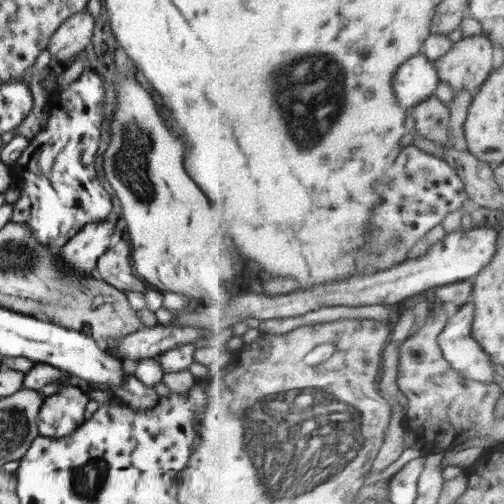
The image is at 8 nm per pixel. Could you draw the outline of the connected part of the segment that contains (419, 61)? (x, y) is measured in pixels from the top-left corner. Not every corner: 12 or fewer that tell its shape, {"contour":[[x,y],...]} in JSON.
{"contour":[[411,57],[393,77],[407,110],[441,88],[435,61]]}

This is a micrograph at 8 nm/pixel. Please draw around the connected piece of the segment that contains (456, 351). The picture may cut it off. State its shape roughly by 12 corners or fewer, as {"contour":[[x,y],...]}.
{"contour":[[474,303],[448,318],[438,343],[455,370],[495,383],[495,362],[472,334]]}

